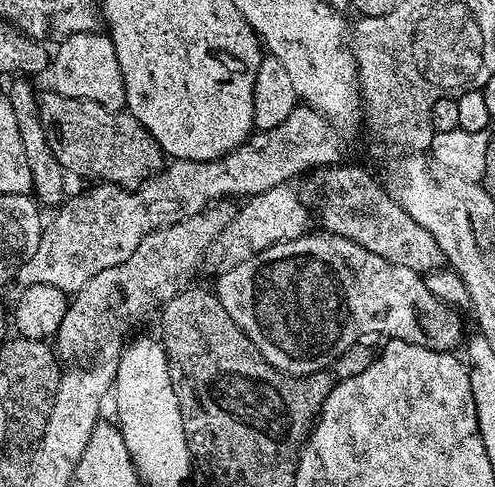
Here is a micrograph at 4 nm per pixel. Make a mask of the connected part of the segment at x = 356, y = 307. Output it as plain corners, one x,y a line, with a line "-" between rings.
307,234
295,240
281,240
280,243
273,244
271,248
265,248
263,252
256,252
253,256
248,256
244,260
231,263
229,265
231,268
218,280
216,294
220,298
220,306
224,306
224,310
228,310
228,314
236,322
238,329
254,343
256,350
260,350
262,357
277,372
285,372
287,376
311,376
313,372
329,368
353,344
357,344
363,338
366,338
362,336
370,336
373,332
379,332
382,338
412,342
416,346
424,346
428,350
436,350
437,352
454,352
457,349
457,344
459,347
463,343
462,320
458,317
461,315
454,308
447,307
444,301
441,301
435,294
432,294
431,290
428,290
423,273
408,270
408,266
396,266
392,262
380,258
380,254
372,254
372,250
364,250
364,246
360,246
348,238
340,238
329,234
321,235

